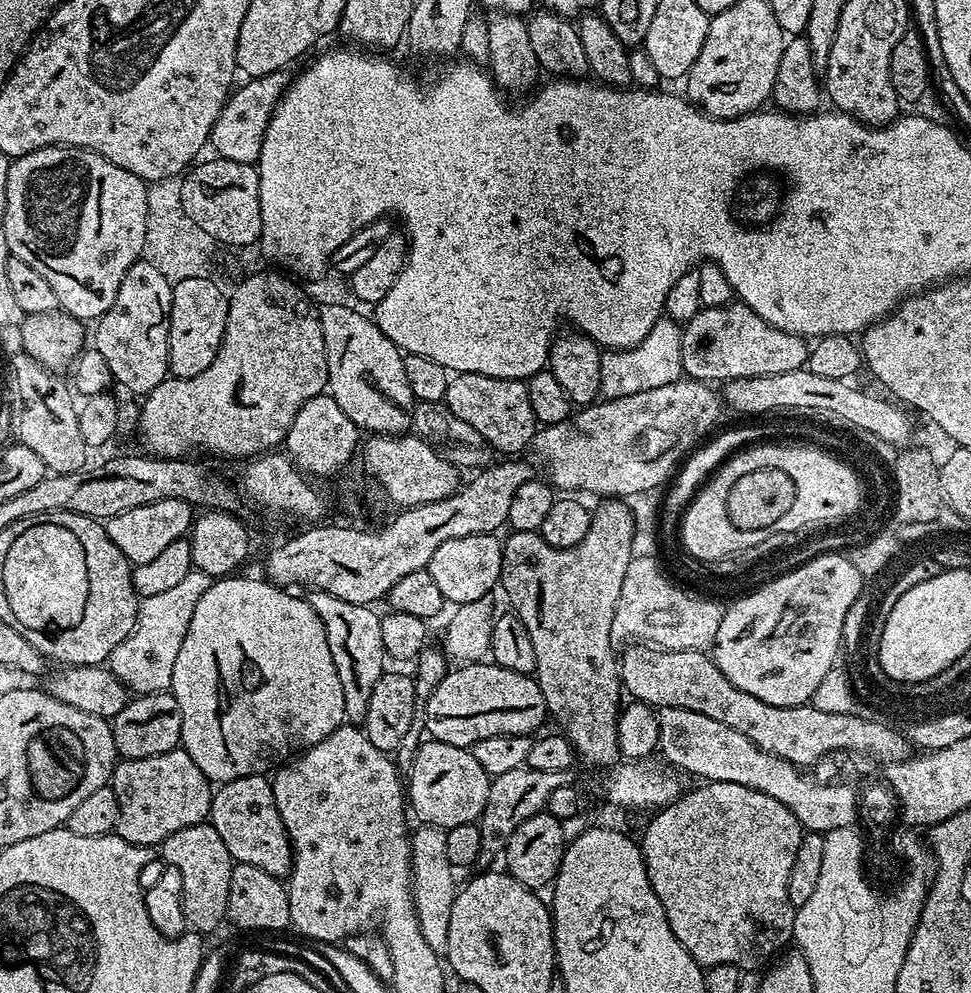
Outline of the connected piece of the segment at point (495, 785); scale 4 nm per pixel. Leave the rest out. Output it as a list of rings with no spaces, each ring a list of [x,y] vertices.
[[[530,767],[515,768],[501,776],[491,777],[490,794],[486,798],[484,812],[478,821],[482,834],[482,852],[485,857],[496,856],[507,849],[510,838],[526,818],[537,816],[548,807],[550,794],[558,790],[558,786],[569,783],[568,772],[544,774],[542,770]]]

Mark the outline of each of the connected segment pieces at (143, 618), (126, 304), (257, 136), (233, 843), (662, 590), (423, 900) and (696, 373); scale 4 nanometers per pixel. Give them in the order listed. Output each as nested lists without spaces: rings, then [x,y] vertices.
[[[194,570],[186,574],[186,578],[182,578],[182,582],[177,582],[172,589],[141,599],[134,630],[126,638],[126,642],[114,646],[106,661],[106,666],[128,687],[129,693],[145,696],[171,689],[174,662],[178,658],[178,650],[182,650],[182,638],[186,638],[186,630],[190,630],[194,606],[198,606],[198,598],[206,594],[213,582],[213,577]]]
[[[143,258],[134,261],[130,270],[126,270],[126,278],[122,278],[122,286],[118,286],[114,306],[94,324],[94,351],[106,358],[117,385],[146,394],[169,375],[168,315],[171,309],[172,284]]]
[[[287,71],[254,76],[245,79],[244,85],[237,87],[224,103],[224,109],[212,124],[210,148],[221,160],[238,162],[239,164],[256,164],[262,154],[262,142],[268,130],[268,123],[273,110],[280,103],[284,93],[288,90],[290,76]]]
[[[253,774],[223,781],[212,797],[210,823],[214,830],[218,830],[218,838],[226,842],[226,850],[230,850],[233,861],[258,866],[258,870],[266,870],[266,874],[277,878],[291,876],[292,842],[278,814],[267,775]]]
[[[632,557],[626,570],[626,578],[622,578],[622,594],[616,607],[616,617],[612,623],[613,629],[620,630],[623,624],[629,624],[637,632],[641,641],[665,650],[708,650],[715,645],[718,626],[722,626],[724,608],[715,604],[715,599],[697,600],[691,597],[691,591],[683,590],[668,580],[664,568],[653,568],[649,560]]]
[[[440,830],[420,831],[424,832],[413,831],[410,836],[412,842],[412,901],[416,907],[416,918],[418,926],[422,930],[422,938],[426,938],[430,950],[444,954],[448,951],[448,939],[450,938],[450,910],[458,891],[457,873],[452,867],[450,858],[446,858],[444,832]]]
[[[731,302],[713,308],[701,307],[693,317],[683,325],[681,334],[683,375],[693,380],[705,382],[727,382],[747,376],[769,376],[786,374],[790,370],[805,367],[808,362],[809,345],[805,337],[795,336],[793,332],[784,332],[766,323],[754,310],[739,302]]]

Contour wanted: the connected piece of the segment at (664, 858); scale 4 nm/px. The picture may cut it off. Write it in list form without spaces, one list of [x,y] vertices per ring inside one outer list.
[[[704,782],[693,792],[685,791],[673,804],[667,804],[655,813],[656,816],[648,824],[642,839],[644,865],[650,878],[650,886],[654,894],[658,894],[658,902],[662,902],[662,910],[670,922],[670,930],[674,930],[674,938],[686,946],[686,950],[707,970],[714,966],[733,964],[742,970],[756,968],[759,964],[767,965],[780,948],[793,939],[793,920],[796,917],[795,908],[789,902],[790,869],[794,864],[794,856],[798,852],[798,843],[804,833],[800,822],[787,806],[772,798],[770,794],[762,794],[757,788],[738,786],[734,782]]]

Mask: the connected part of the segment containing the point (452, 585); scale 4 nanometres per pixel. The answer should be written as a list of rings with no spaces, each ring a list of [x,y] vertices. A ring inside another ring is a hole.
[[[483,532],[470,534],[466,538],[450,538],[434,550],[434,558],[428,563],[430,578],[442,590],[449,605],[474,604],[485,599],[484,595],[492,587],[499,585],[504,570],[504,550],[501,541],[495,535]]]

